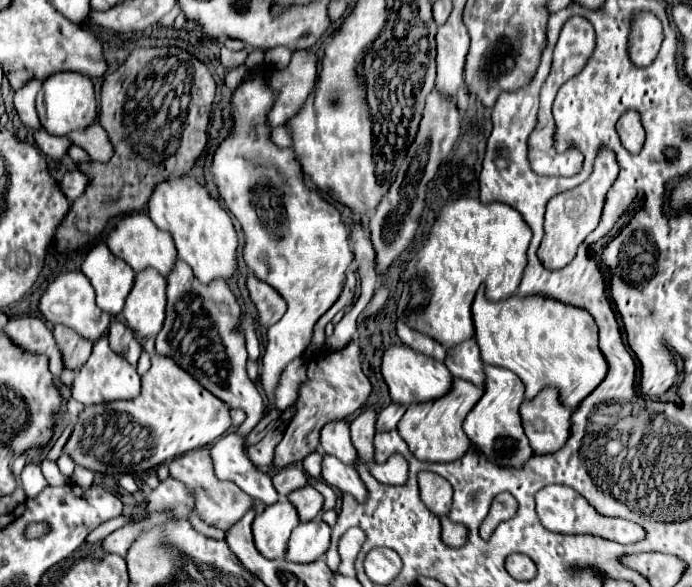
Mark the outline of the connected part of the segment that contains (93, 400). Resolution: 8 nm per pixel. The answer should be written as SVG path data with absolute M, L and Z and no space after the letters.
M103 335L91 351L89 361L81 367L81 371L75 375L73 381L73 399L77 399L79 403L87 405L97 405L97 403L109 403L109 401L119 401L119 399L135 399L139 395L141 383L139 383L139 375L137 369L133 365L129 365L121 355L115 355L109 349L107 337Z

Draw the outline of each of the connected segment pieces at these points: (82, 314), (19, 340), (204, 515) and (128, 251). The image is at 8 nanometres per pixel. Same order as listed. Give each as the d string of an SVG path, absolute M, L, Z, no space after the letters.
M81 271L59 273L53 279L53 283L49 283L47 289L43 291L43 295L39 299L39 311L49 323L67 325L67 327L71 327L73 331L81 333L83 337L87 337L91 341L99 339L105 333L105 329L109 327L109 319L111 319L105 311L101 311L95 305L95 289Z
M23 315L19 319L9 321L3 327L3 333L7 337L11 337L11 341L19 347L23 347L25 351L31 353L43 353L49 357L49 365L51 365L51 373L55 377L59 377L65 369L61 353L57 349L57 343L53 339L53 333L47 329L47 325L33 315Z
M203 447L203 451L191 451L191 455L183 455L181 459L175 459L169 463L169 475L177 481L181 481L191 495L195 495L195 511L201 521L205 521L211 527L227 531L233 523L239 521L239 517L245 515L247 509L255 505L257 513L263 511L263 505L255 499L251 499L247 493L243 493L235 483L231 481L219 481L213 473L213 463L209 457L209 447Z
M127 213L125 217L121 217L109 231L105 243L111 249L111 253L123 259L135 273L143 271L145 267L155 267L161 275L167 275L167 271L171 271L177 259L171 235L155 227L155 223L151 223L151 219L145 213Z

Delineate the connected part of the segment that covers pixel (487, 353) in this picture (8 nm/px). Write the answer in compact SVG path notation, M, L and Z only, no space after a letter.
M479 291L473 301L473 325L475 339L481 349L481 359L487 365L497 365L513 371L525 385L525 399L533 399L543 387L555 387L561 395L561 403L569 409L575 409L607 375L607 361L597 347L597 327L591 315L583 309L559 303L553 297L511 295L509 299L489 301L483 291Z

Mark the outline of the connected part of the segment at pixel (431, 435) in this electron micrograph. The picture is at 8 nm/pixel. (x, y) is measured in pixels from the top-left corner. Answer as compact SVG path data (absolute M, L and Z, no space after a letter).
M453 379L453 385L447 395L427 401L427 403L413 403L407 407L407 413L399 421L397 429L399 435L409 445L411 453L421 461L455 461L465 455L471 441L463 433L463 421L467 413L473 409L473 405L481 399L483 387L475 387L473 383L467 383L465 379Z

